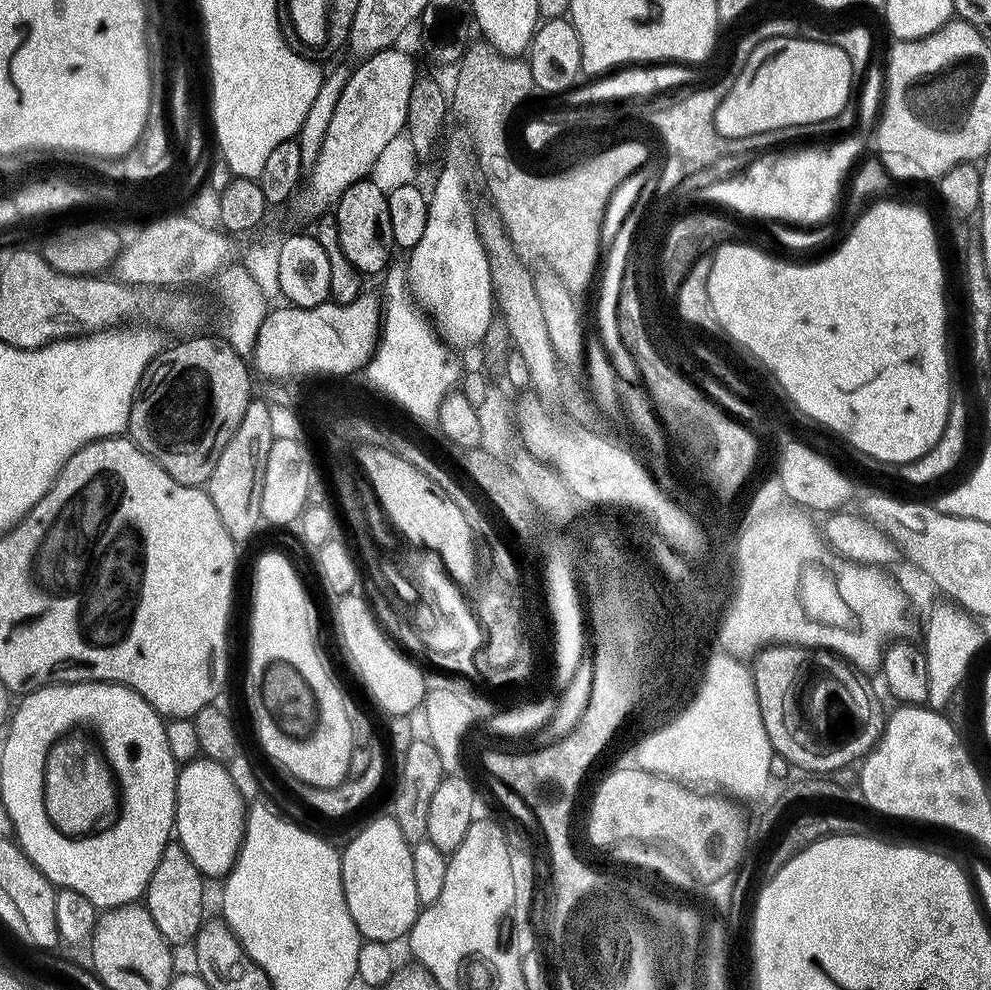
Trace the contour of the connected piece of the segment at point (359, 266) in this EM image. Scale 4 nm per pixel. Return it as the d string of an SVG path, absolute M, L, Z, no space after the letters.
M371 178L350 185L336 201L334 215L338 226L338 242L342 242L342 254L350 258L352 265L361 274L383 273L393 263L392 252L396 243L394 229L390 227L388 194L380 190Z

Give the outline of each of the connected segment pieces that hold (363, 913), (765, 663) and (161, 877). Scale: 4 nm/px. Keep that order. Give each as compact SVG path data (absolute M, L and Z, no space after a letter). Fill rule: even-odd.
M384 814L377 820L372 820L352 841L349 842L345 848L342 848L342 855L340 858L340 877L344 883L344 897L346 898L346 906L350 910L350 918L354 918L354 926L358 926L361 937L364 940L383 940L385 942L393 942L399 938L407 937L408 933L412 930L412 923L416 920L422 905L418 902L418 890L414 886L414 862L412 861L412 849L408 840L404 837L402 832L398 830L398 822L394 822L391 815Z
M773 643L756 652L757 664L751 673L774 752L786 758L793 769L801 768L801 773L829 774L868 755L884 732L886 712L868 697L860 676L839 656L820 654L817 660L812 656L804 647ZM812 687L816 687L816 696L808 696ZM824 720L848 720L848 732L812 732L812 728L824 728Z
M170 842L162 850L162 858L158 858L158 866L154 866L154 874L145 890L142 903L148 909L150 918L154 918L154 926L162 934L169 945L191 945L196 939L198 930L204 925L204 884L205 876L200 873L198 866L190 862L190 854L179 842Z

